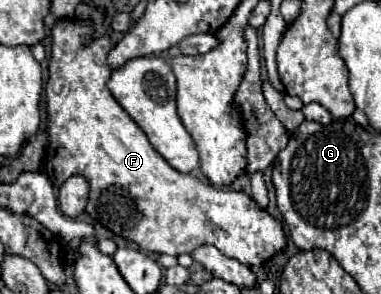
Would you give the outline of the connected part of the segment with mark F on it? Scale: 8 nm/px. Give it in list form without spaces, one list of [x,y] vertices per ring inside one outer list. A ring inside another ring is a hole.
[[[61,19],[53,27],[53,51],[49,61],[49,81],[45,87],[49,147],[41,165],[41,171],[49,175],[49,181],[55,187],[61,187],[71,175],[89,179],[89,201],[85,205],[85,213],[115,235],[127,239],[129,243],[135,243],[147,253],[167,253],[179,257],[183,253],[193,253],[201,245],[213,245],[225,257],[237,259],[247,267],[259,267],[269,257],[279,253],[287,243],[283,225],[267,211],[261,211],[249,195],[241,191],[219,189],[201,183],[189,173],[179,173],[151,147],[147,135],[123,111],[123,107],[107,89],[107,81],[111,77],[111,67],[107,63],[109,49],[109,37],[101,37],[95,41],[91,39],[89,23]]]

